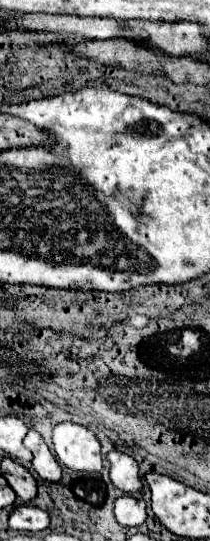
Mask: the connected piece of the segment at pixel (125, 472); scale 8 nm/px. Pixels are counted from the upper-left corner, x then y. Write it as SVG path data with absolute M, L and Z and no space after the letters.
M111 451L107 455L107 459L111 465L109 475L117 489L121 489L125 493L137 493L143 487L143 483L139 479L139 465L133 457L129 457L127 453L121 453L121 451Z

